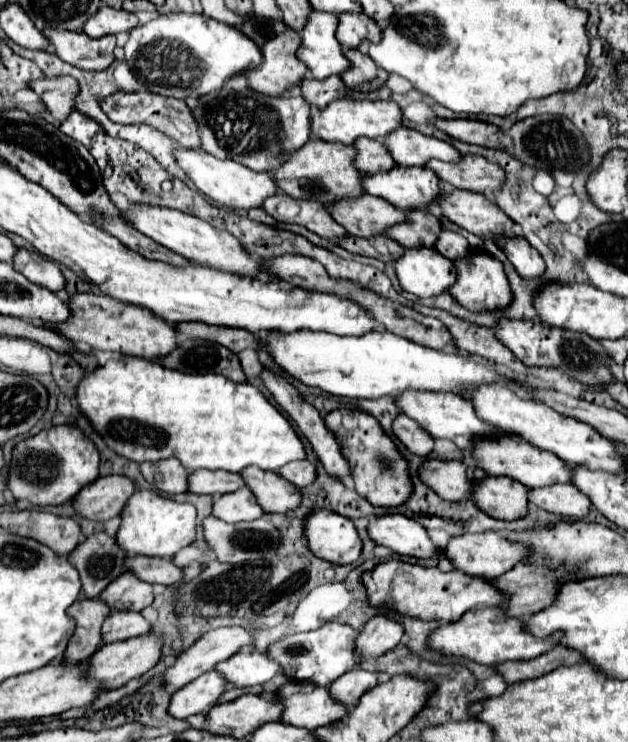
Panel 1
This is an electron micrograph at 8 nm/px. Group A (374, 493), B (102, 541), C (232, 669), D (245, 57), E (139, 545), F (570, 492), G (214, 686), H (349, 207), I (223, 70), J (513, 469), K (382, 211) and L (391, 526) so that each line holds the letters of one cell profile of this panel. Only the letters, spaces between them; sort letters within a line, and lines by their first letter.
A
B
C
D I
E
F
G
H K
J
L

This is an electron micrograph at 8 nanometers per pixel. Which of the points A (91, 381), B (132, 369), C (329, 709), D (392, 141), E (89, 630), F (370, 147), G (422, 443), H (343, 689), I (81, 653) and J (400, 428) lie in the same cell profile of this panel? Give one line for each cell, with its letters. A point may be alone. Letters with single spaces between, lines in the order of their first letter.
A B
C
D
E I
F
G J
H

